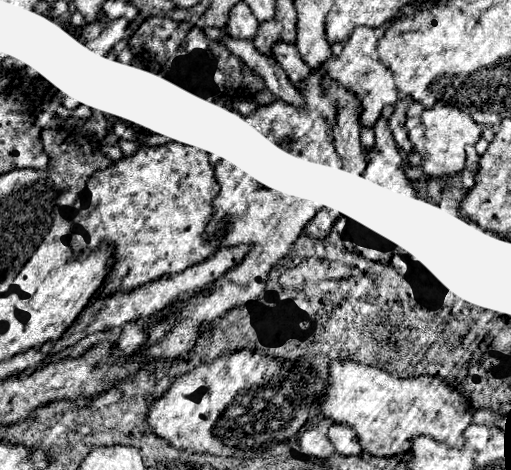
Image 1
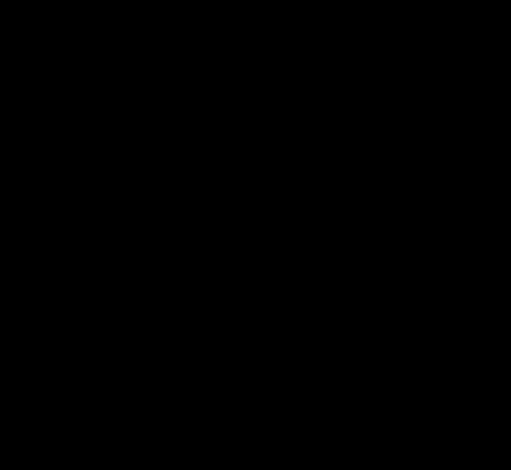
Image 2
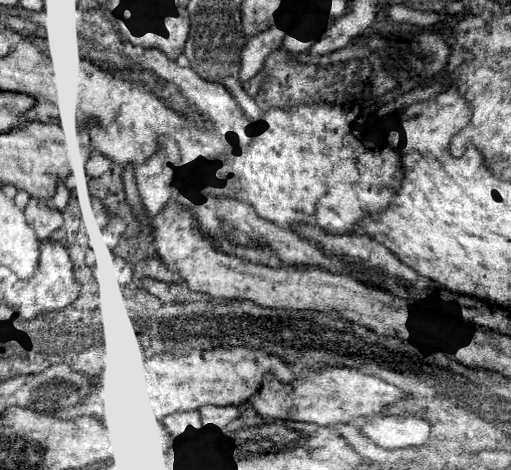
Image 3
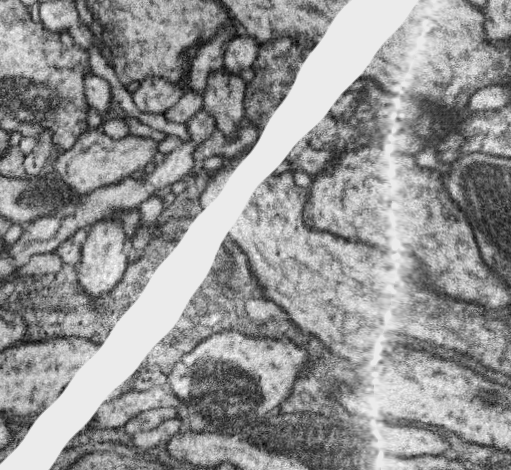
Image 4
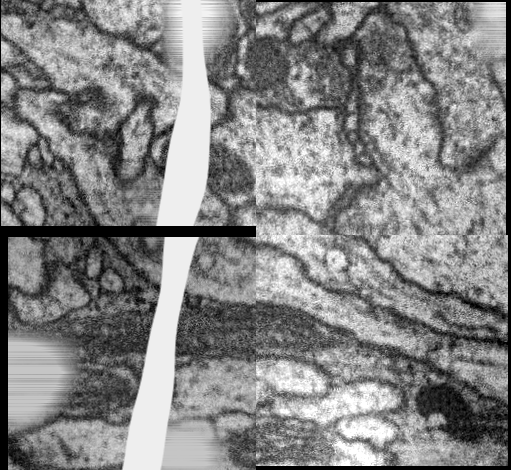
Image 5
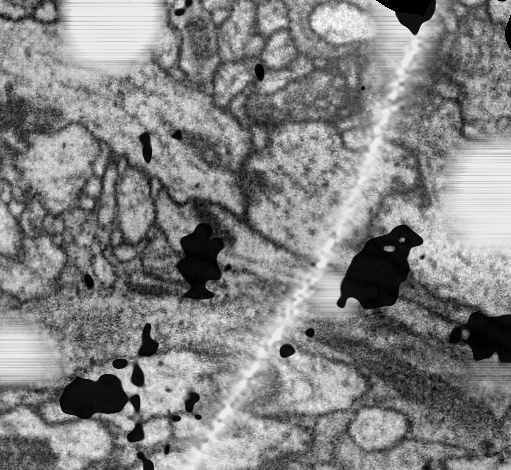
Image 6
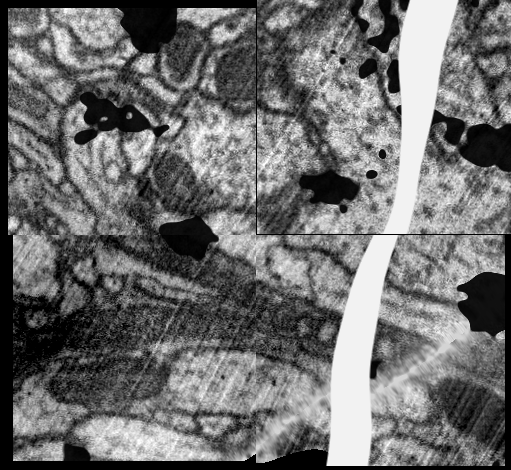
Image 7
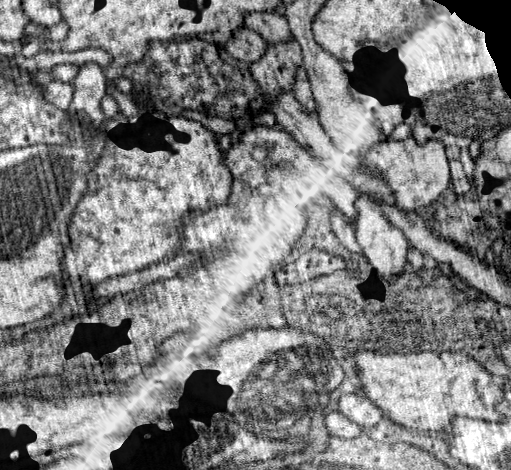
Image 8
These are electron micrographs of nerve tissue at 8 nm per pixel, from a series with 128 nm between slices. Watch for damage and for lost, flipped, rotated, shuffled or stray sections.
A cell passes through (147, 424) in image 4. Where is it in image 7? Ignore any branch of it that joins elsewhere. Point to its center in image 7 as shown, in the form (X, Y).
(186, 423)

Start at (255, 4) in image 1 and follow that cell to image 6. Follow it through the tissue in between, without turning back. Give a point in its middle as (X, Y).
(271, 17)

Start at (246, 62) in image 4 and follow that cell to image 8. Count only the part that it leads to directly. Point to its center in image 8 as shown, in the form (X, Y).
(245, 46)

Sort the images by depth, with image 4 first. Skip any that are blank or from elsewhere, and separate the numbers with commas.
4, 8, 1, 6, 3, 5, 7

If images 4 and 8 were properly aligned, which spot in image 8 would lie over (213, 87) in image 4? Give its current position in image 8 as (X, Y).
(289, 84)

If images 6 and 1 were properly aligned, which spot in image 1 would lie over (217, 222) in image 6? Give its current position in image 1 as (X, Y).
(283, 223)

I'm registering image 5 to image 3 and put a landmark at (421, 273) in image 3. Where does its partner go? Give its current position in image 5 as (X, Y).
(401, 275)

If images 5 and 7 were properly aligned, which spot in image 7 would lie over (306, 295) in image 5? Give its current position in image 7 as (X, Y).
(260, 297)

